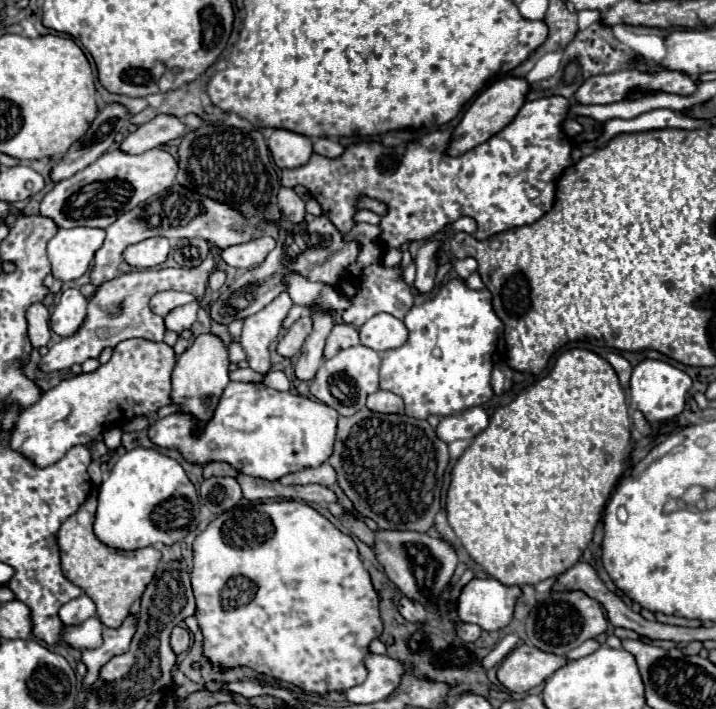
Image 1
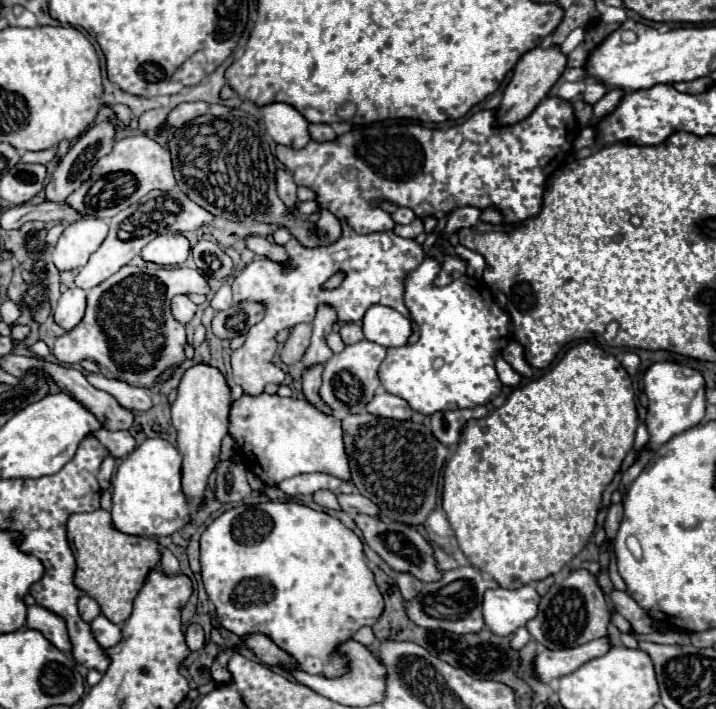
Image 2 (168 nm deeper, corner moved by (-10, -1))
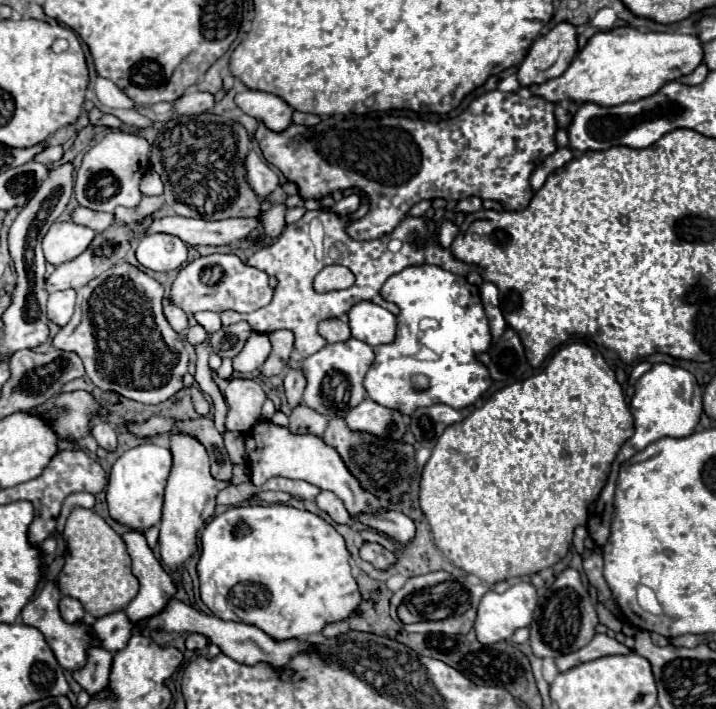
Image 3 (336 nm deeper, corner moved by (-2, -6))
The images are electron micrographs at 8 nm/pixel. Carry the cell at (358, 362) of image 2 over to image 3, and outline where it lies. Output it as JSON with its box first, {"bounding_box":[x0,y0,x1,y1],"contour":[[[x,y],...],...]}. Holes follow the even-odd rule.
{"bounding_box":[289,337,373,419],"contour":[[[351,337],[343,343],[325,345],[321,351],[305,359],[291,359],[289,367],[301,367],[305,371],[307,379],[303,395],[305,405],[319,411],[321,415],[327,415],[329,419],[335,419],[335,417],[345,417],[347,411],[355,409],[367,397],[367,391],[363,387],[363,377],[371,367],[371,363],[373,363],[373,349],[367,343]]]}

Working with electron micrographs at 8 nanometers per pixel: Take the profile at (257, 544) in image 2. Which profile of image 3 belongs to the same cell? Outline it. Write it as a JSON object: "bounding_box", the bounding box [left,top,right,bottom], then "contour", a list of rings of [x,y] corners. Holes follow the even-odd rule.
{"bounding_box":[197,505,361,639],"contour":[[[241,505],[241,507],[233,507],[217,517],[213,517],[203,535],[201,535],[201,557],[197,563],[197,573],[199,573],[199,583],[201,583],[201,599],[203,603],[213,609],[213,599],[215,595],[223,595],[227,599],[227,607],[243,621],[249,625],[259,627],[261,631],[265,631],[267,635],[271,635],[273,639],[291,639],[291,637],[305,637],[309,633],[321,633],[325,629],[327,623],[337,623],[343,619],[349,619],[351,615],[357,615],[359,611],[359,603],[361,603],[361,593],[359,593],[359,585],[355,581],[355,577],[351,575],[351,565],[349,565],[349,551],[345,547],[345,539],[319,515],[313,515],[309,511],[299,511],[291,505]]]}

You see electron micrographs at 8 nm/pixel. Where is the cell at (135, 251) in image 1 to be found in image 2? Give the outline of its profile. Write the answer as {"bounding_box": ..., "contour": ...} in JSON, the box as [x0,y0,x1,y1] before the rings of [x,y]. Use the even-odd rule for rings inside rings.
{"bounding_box":[141,234,191,266],"contour":[[[159,234],[157,238],[153,238],[143,250],[141,256],[147,262],[155,262],[155,264],[167,264],[167,266],[177,266],[183,264],[187,260],[191,252],[189,240],[183,234]]]}

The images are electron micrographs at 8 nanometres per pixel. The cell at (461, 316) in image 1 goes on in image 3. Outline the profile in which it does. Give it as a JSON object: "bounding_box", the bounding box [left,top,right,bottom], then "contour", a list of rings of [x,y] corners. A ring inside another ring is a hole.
{"bounding_box":[363,265,493,415],"contour":[[[423,265],[405,267],[399,275],[391,275],[383,285],[381,295],[385,301],[395,303],[401,313],[397,317],[395,341],[375,347],[375,361],[365,375],[363,385],[373,401],[403,415],[413,415],[415,409],[431,407],[435,403],[465,409],[489,391],[493,379],[479,361],[479,355],[489,349],[491,333],[477,285],[469,285],[461,275],[453,275],[441,267]],[[425,317],[439,321],[447,341],[443,349],[437,349],[441,351],[441,359],[435,361],[417,359],[417,353],[423,347],[419,341],[419,323]]]}

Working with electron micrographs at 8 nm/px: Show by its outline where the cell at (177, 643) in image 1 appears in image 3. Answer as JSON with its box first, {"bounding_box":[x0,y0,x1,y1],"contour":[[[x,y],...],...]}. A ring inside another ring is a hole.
{"bounding_box":[185,633,209,651],"contour":[[[189,633],[187,635],[187,641],[185,641],[185,647],[187,649],[191,649],[191,651],[203,651],[207,645],[209,645],[207,637],[203,637],[199,633]]]}

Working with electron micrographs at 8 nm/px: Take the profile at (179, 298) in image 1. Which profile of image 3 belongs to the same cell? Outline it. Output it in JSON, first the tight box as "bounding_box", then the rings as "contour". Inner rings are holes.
{"bounding_box":[163,303,187,333],"contour":[[[169,303],[163,311],[165,311],[165,317],[167,317],[169,325],[171,325],[177,333],[183,333],[185,327],[187,327],[187,315],[185,315],[185,311],[179,309],[179,307],[175,307],[173,303]]]}

